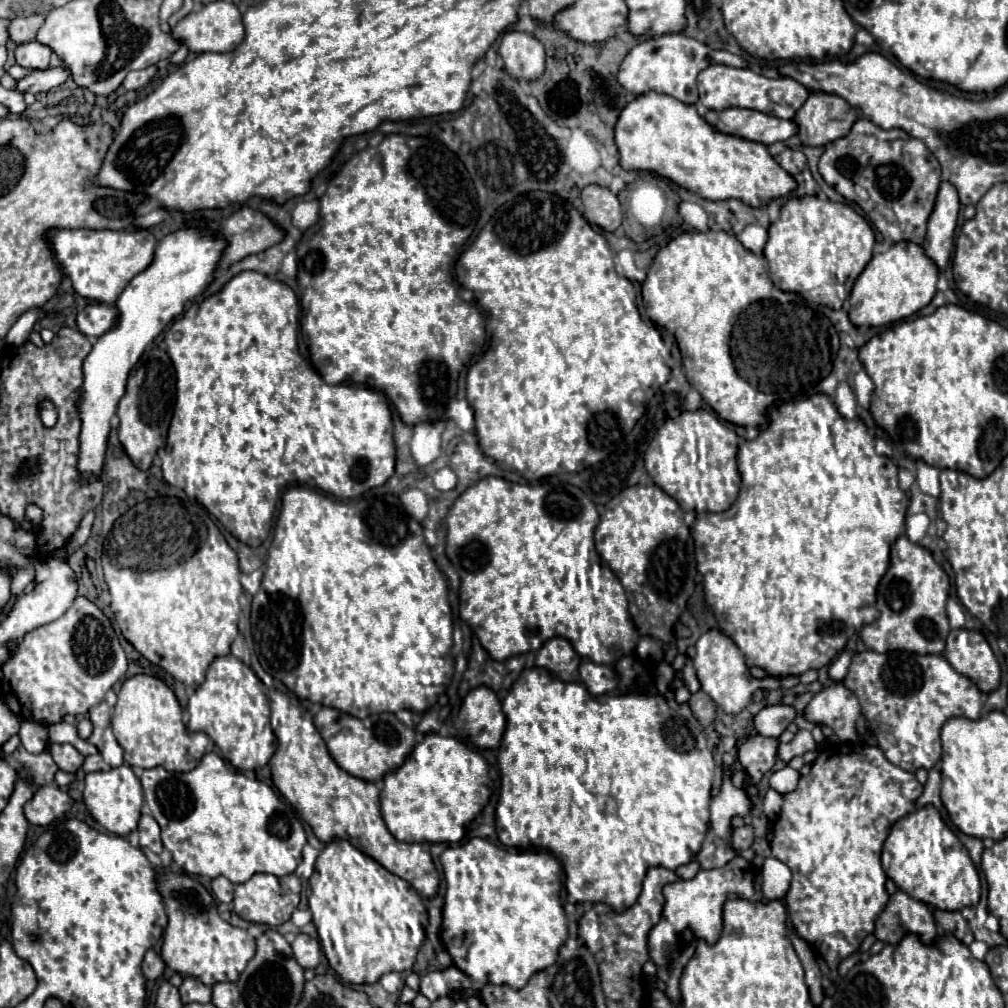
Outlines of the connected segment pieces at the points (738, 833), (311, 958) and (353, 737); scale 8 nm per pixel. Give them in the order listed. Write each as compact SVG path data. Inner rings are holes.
M744 826L744 828L736 828L734 830L734 836L732 836L732 846L736 852L740 850L746 850L752 846L752 840L754 840L754 834L752 834L752 828L750 826Z
M298 934L292 942L294 958L302 968L316 968L320 962L320 944L316 938L310 938L308 934Z
M324 706L314 716L314 726L324 738L328 752L336 760L336 764L348 774L366 782L378 782L388 772L400 768L404 760L410 756L412 748L416 746L416 732L402 724L394 714L376 714L360 720L336 708Z

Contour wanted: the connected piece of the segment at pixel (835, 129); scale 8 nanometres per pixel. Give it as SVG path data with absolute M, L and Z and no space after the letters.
M810 94L792 118L798 126L798 138L804 146L826 146L846 136L860 114L846 100L834 94Z

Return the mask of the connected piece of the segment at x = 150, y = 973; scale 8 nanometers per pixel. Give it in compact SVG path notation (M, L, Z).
M150 948L148 952L146 952L146 956L144 956L144 960L142 960L142 974L146 976L146 980L156 980L156 978L160 978L162 976L162 972L164 972L164 962L162 962L162 958Z

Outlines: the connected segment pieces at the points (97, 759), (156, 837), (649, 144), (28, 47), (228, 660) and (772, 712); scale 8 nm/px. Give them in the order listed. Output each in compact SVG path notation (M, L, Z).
M94 754L94 756L86 756L84 764L82 764L82 770L84 772L96 772L96 770L108 770L110 766L102 760L100 754Z
M144 812L138 822L138 834L140 834L140 846L146 846L156 854L164 850L162 840L160 840L160 826L148 812Z
M648 92L644 96L638 96L632 104L628 104L616 124L616 144L620 152L620 166L624 170L656 172L706 200L736 198L752 208L760 208L768 200L788 196L798 186L796 180L788 172L784 172L782 166L776 164L776 160L770 156L764 144L716 132L710 124L704 124L704 118L698 114L694 106L680 104L680 100L668 94Z
M38 40L22 42L16 46L16 64L26 68L48 68L50 66L50 54L52 50L46 44L40 44Z
M222 656L210 664L204 684L188 702L188 714L188 728L206 732L236 770L258 770L276 752L276 738L270 726L270 702L262 690L262 682L252 668L234 656Z
M776 704L776 706L766 706L756 714L754 726L756 726L758 734L778 738L794 718L796 718L794 706Z

